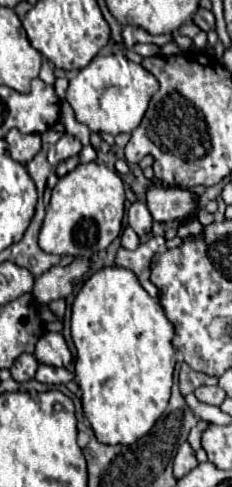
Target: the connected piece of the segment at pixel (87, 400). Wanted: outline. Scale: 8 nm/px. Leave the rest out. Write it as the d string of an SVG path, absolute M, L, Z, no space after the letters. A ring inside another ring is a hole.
M108 266L108 268L102 268L98 272L94 272L80 288L80 292L76 294L74 298L74 304L72 304L72 340L76 340L76 350L78 350L78 358L76 358L76 382L80 384L82 388L82 408L84 408L84 414L96 434L96 438L100 442L106 442L106 444L134 444L138 438L142 438L142 434L148 434L150 428L154 426L154 422L162 416L162 410L166 408L166 402L170 398L170 388L172 388L172 374L174 374L174 346L172 346L172 336L174 336L174 326L172 322L166 318L164 314L164 308L140 286L136 274L128 268L122 268L122 266Z

